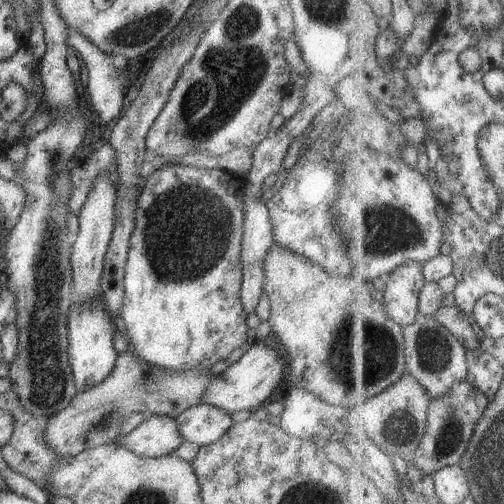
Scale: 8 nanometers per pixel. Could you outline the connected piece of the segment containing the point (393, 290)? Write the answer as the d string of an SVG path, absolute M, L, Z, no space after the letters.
M409 260L397 266L379 285L379 295L392 320L402 327L410 326L419 314L423 288L427 284L424 263Z

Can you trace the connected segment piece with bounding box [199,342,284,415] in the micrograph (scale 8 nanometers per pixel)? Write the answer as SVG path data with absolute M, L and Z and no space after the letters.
M250 342L237 362L211 378L211 384L207 384L199 404L221 408L230 415L246 409L253 411L260 407L259 404L265 404L269 394L279 386L279 382L284 381L283 364L284 359L279 357L277 350L265 346L262 342Z

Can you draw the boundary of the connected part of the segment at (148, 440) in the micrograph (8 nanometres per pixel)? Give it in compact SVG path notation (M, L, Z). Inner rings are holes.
M149 415L147 420L140 422L131 432L120 433L115 444L137 456L153 459L174 453L182 442L173 418Z

